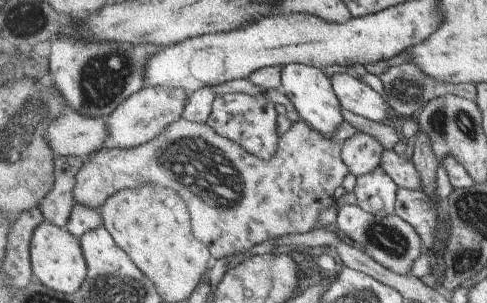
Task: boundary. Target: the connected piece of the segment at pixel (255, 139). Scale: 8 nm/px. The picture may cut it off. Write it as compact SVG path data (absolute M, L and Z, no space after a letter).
M227 93L218 96L207 123L221 136L243 145L252 155L263 160L271 160L279 148L277 119L277 109L265 95L259 93L252 97L245 93Z

